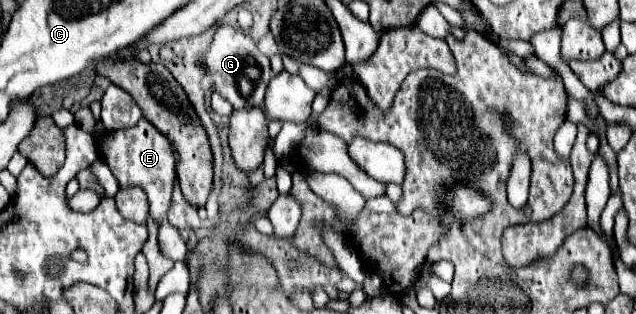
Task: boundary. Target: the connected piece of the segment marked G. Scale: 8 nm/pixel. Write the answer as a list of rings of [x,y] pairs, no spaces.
[[[220,24],[210,48],[204,52],[204,66],[212,76],[212,92],[218,92],[234,108],[260,106],[264,102],[264,92],[270,82],[270,62],[244,30]]]

